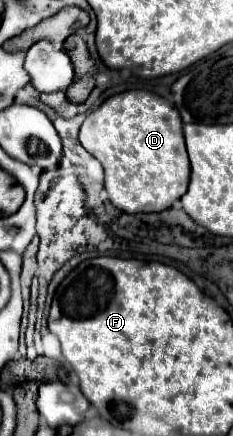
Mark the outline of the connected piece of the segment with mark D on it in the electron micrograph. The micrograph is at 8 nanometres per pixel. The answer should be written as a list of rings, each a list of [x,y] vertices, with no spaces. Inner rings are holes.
[[[130,90],[108,98],[98,110],[86,116],[80,128],[80,144],[104,166],[104,188],[110,196],[110,202],[122,212],[162,212],[170,208],[174,200],[186,194],[190,180],[190,162],[186,154],[180,114],[158,94],[146,90]]]

